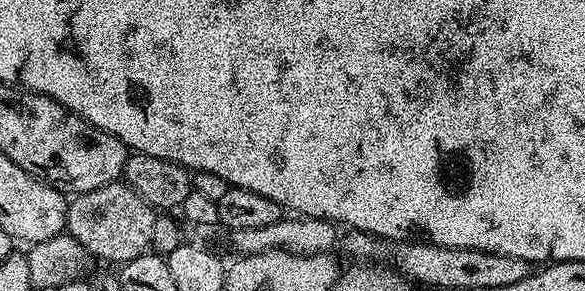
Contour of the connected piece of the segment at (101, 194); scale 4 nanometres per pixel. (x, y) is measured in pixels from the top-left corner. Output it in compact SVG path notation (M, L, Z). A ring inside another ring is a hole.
M125 182L109 183L83 195L74 195L66 208L65 230L95 260L107 259L121 265L147 254L152 241L152 221L156 211Z

